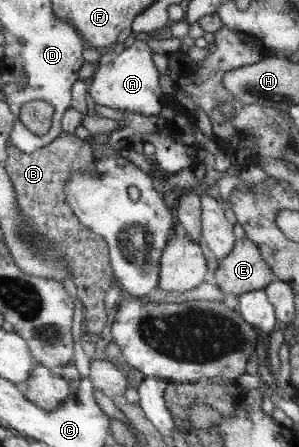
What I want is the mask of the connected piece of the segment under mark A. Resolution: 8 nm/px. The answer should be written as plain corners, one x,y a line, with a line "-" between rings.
134,40
130,47
117,55
110,50
106,51
94,64
93,75
88,80
89,101
113,110
135,112
144,116
155,115
160,112
159,99
163,95
158,83
159,76
146,43

